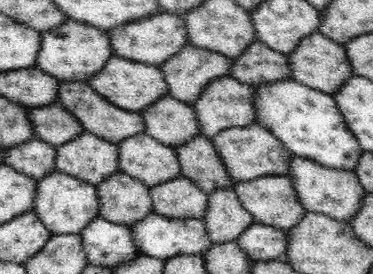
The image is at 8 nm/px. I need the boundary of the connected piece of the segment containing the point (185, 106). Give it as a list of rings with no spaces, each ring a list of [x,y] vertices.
[[[165,96],[140,112],[145,123],[145,133],[157,142],[173,147],[182,145],[189,139],[201,135],[199,119],[191,104]]]

